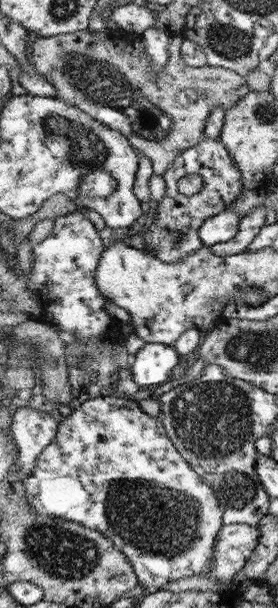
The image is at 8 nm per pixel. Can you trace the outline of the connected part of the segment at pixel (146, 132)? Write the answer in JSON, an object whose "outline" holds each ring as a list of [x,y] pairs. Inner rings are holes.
{"outline":[[[108,29],[100,34],[94,34],[92,31],[84,30],[76,33],[62,34],[54,37],[42,37],[31,46],[32,57],[34,65],[37,65],[41,72],[46,73],[54,82],[55,87],[58,91],[58,97],[64,98],[67,102],[70,102],[73,105],[78,105],[84,111],[87,111],[89,114],[92,114],[92,117],[98,118],[100,121],[104,122],[106,125],[111,126],[114,129],[120,130],[122,133],[127,134],[131,138],[131,142],[138,151],[145,153],[154,163],[156,174],[164,176],[165,173],[170,169],[171,165],[175,163],[175,159],[182,155],[187,149],[198,145],[201,140],[204,138],[204,127],[206,125],[206,120],[209,118],[212,110],[215,110],[217,107],[222,108],[226,111],[228,108],[231,108],[239,99],[245,96],[245,83],[244,77],[239,73],[232,71],[231,69],[226,68],[217,68],[214,66],[198,66],[192,67],[187,63],[183,54],[183,43],[189,37],[186,32],[178,29],[180,33],[178,35],[172,35],[170,33],[170,48],[171,48],[171,58],[169,64],[163,69],[163,72],[160,76],[156,77],[153,69],[153,57],[147,52],[146,45],[142,42],[141,37],[135,37]]]}

